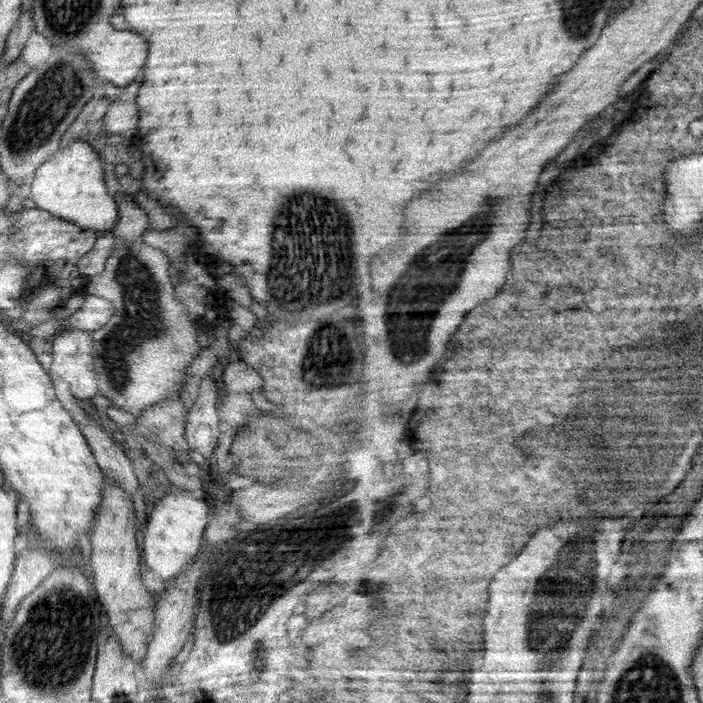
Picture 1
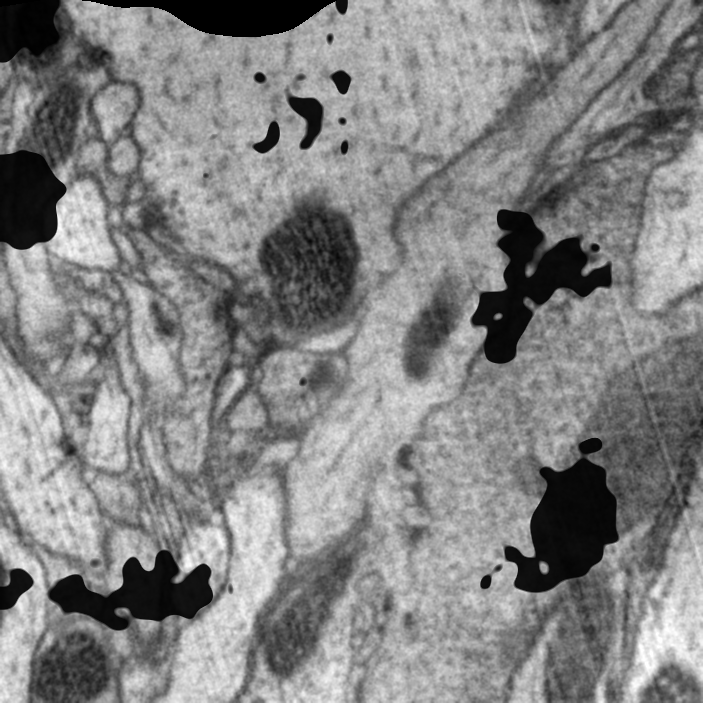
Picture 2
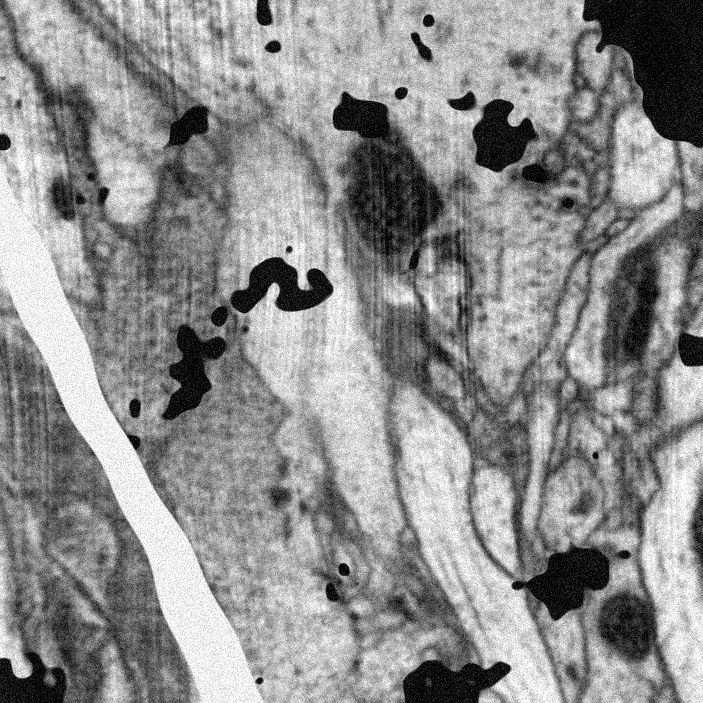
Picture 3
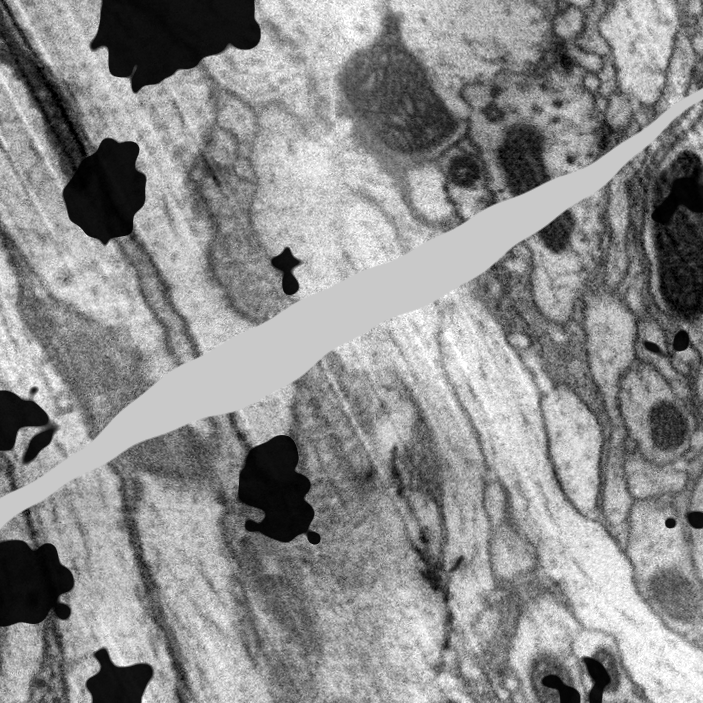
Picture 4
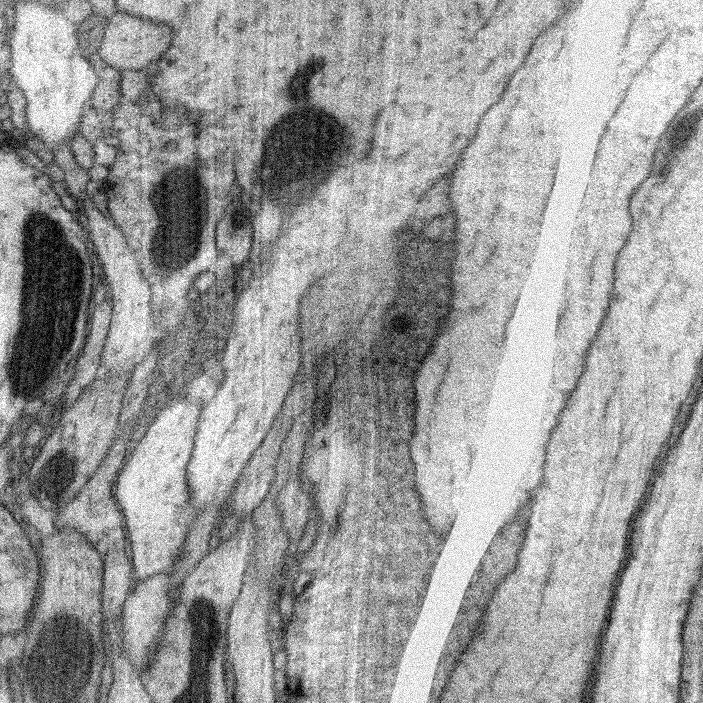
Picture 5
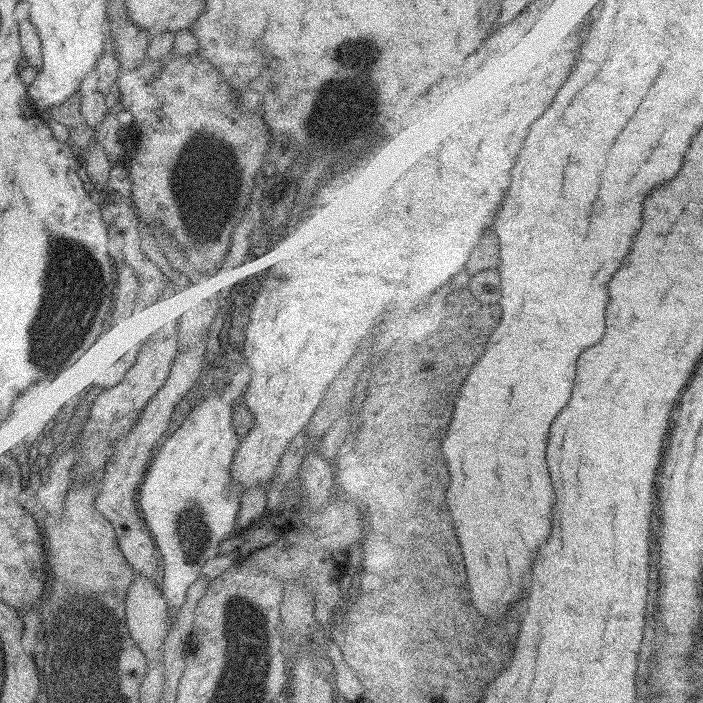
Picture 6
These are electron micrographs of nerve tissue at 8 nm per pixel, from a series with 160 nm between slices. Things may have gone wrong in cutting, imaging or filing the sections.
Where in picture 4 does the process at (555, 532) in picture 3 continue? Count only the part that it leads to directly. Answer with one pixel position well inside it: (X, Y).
(662, 426)

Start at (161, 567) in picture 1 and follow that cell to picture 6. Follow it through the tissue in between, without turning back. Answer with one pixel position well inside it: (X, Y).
(188, 501)

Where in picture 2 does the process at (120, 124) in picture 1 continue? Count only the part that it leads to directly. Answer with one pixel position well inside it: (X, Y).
(123, 153)

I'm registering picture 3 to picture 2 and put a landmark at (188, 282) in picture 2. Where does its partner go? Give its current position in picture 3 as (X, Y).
(507, 243)

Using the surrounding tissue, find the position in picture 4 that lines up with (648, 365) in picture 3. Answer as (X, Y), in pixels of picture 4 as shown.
(696, 292)

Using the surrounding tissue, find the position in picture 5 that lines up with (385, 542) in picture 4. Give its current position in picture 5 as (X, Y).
(348, 566)

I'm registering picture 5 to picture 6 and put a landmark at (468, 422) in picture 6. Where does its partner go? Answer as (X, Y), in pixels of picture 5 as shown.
(417, 409)

